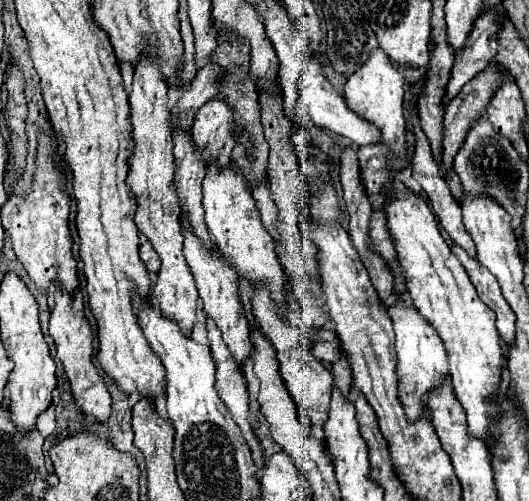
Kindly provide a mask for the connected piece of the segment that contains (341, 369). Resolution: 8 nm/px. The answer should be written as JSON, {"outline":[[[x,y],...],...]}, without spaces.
{"outline":[[[341,357],[339,361],[333,363],[333,377],[335,377],[335,385],[339,385],[341,393],[347,397],[349,389],[351,389],[351,367],[349,367],[349,361],[345,357]]]}

